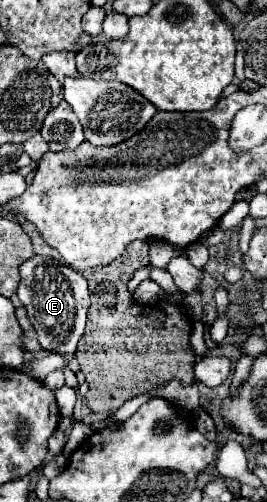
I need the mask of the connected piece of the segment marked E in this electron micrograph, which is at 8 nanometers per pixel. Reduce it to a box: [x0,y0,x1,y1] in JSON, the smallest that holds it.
[16,255,90,359]

